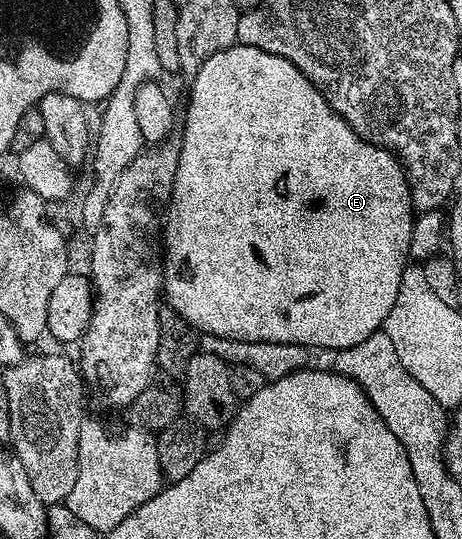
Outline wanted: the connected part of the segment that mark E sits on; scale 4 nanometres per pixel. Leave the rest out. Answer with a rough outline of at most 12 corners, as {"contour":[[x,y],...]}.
{"contour":[[293,63],[191,76],[162,227],[205,335],[383,328],[412,188]]}

